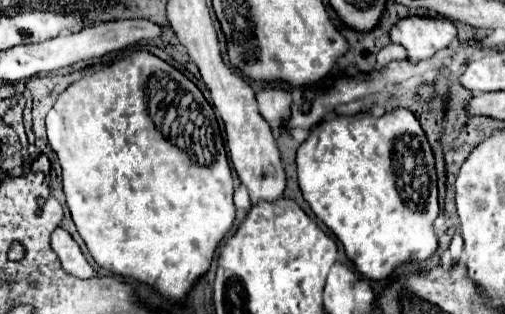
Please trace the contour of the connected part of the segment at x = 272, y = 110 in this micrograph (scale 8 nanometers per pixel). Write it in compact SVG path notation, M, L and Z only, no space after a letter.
M274 87L257 93L256 98L259 112L264 115L272 131L274 133L286 131L286 121L290 119L290 105L292 105L290 93L280 87Z

